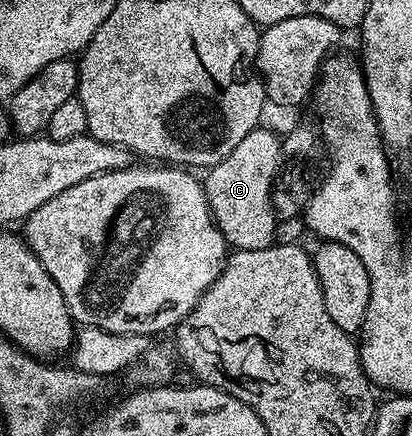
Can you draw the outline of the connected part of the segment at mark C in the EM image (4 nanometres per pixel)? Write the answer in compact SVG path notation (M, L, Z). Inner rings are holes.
M263 130L250 131L245 137L245 141L241 141L241 145L237 145L237 149L233 149L233 153L229 157L225 157L217 166L210 168L206 172L207 179L202 180L203 191L207 195L211 215L215 219L216 225L221 229L227 244L236 251L265 249L272 246L277 239L275 236L277 212L275 206L271 204L271 193L277 183L275 174L279 171L279 165L281 166L281 139L279 135L275 136L273 132Z

